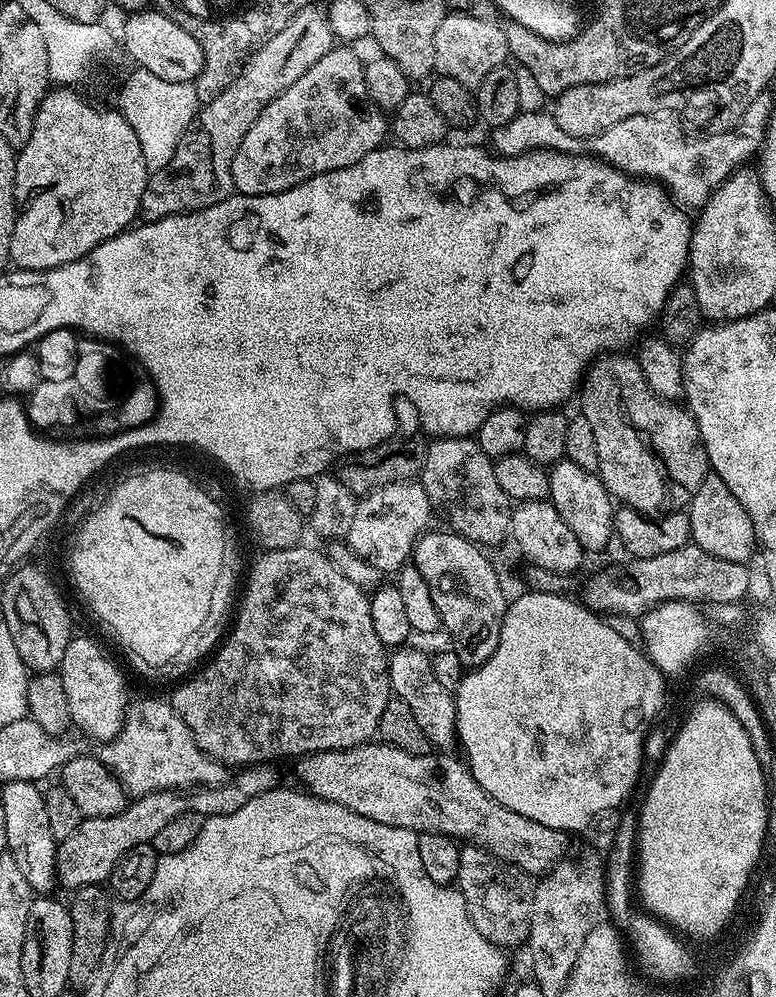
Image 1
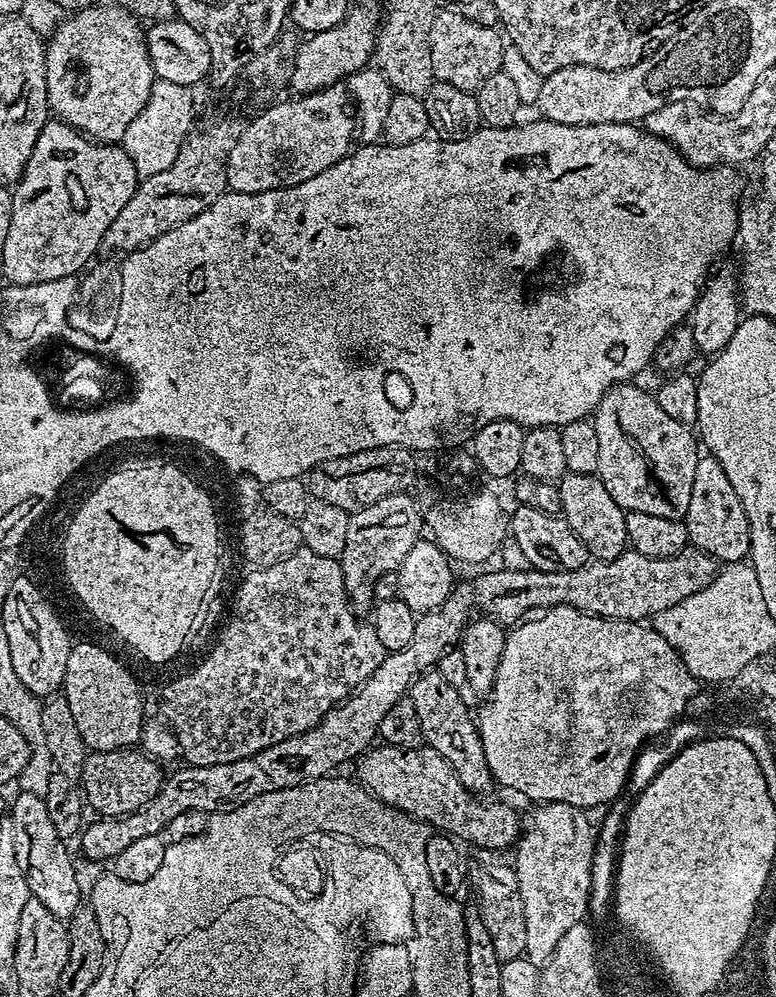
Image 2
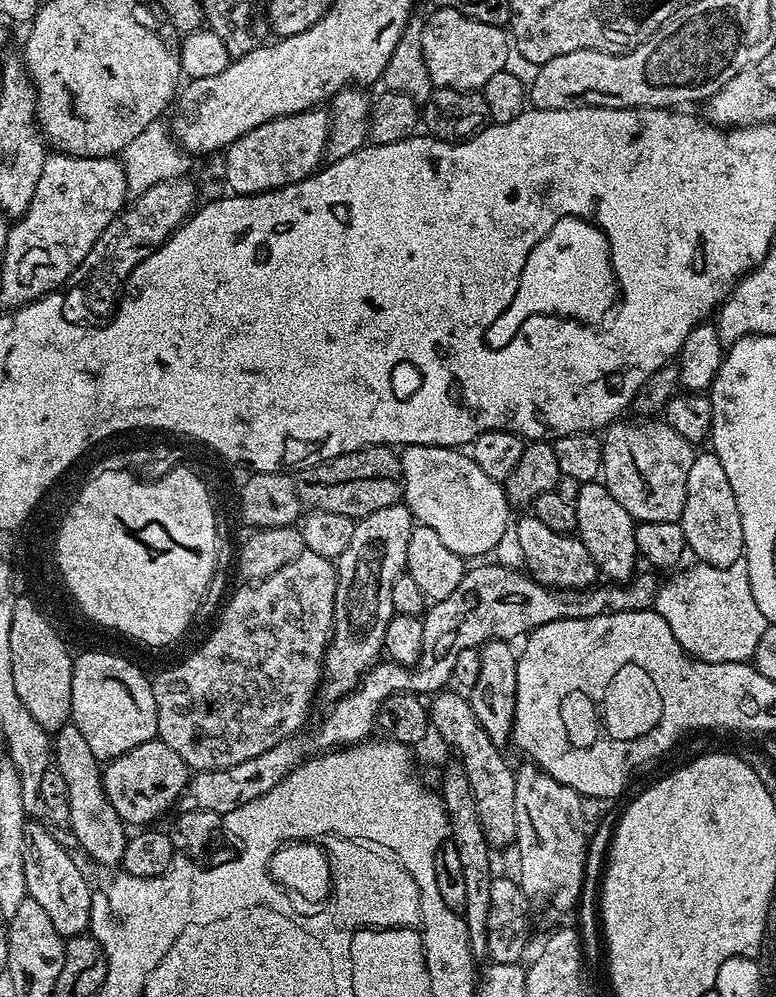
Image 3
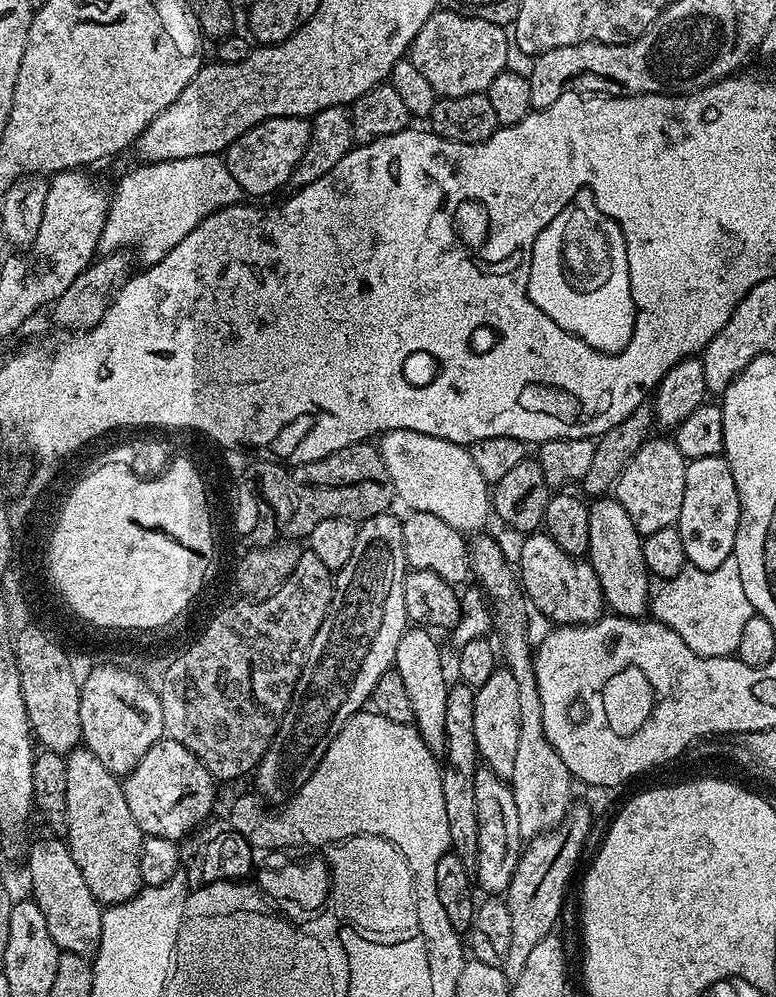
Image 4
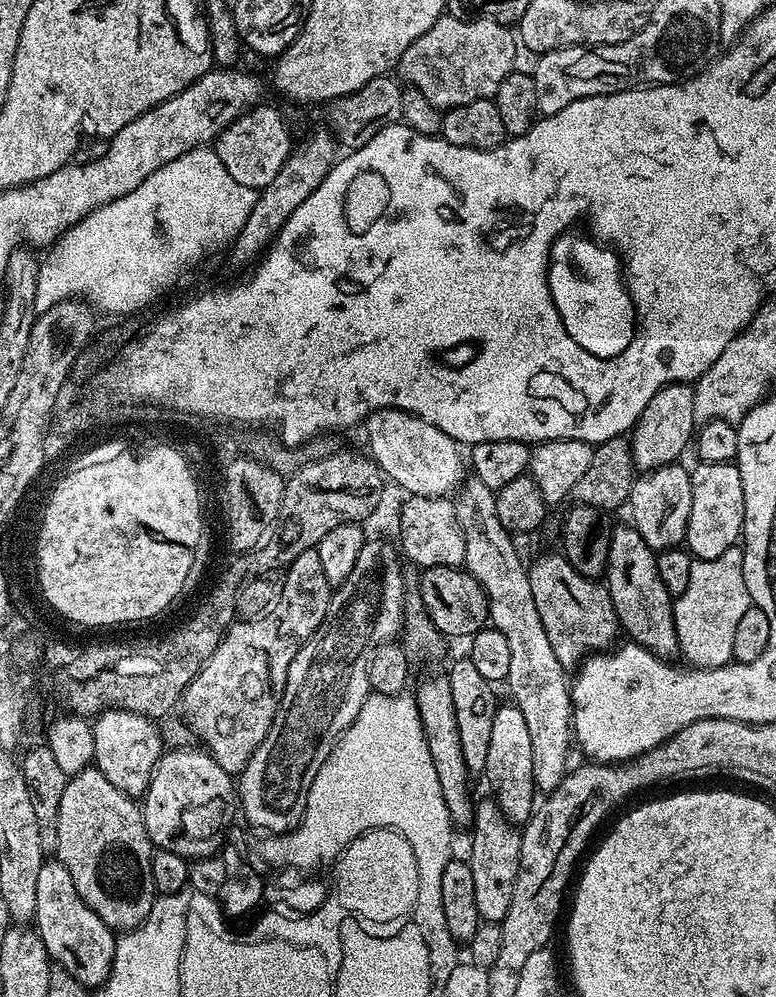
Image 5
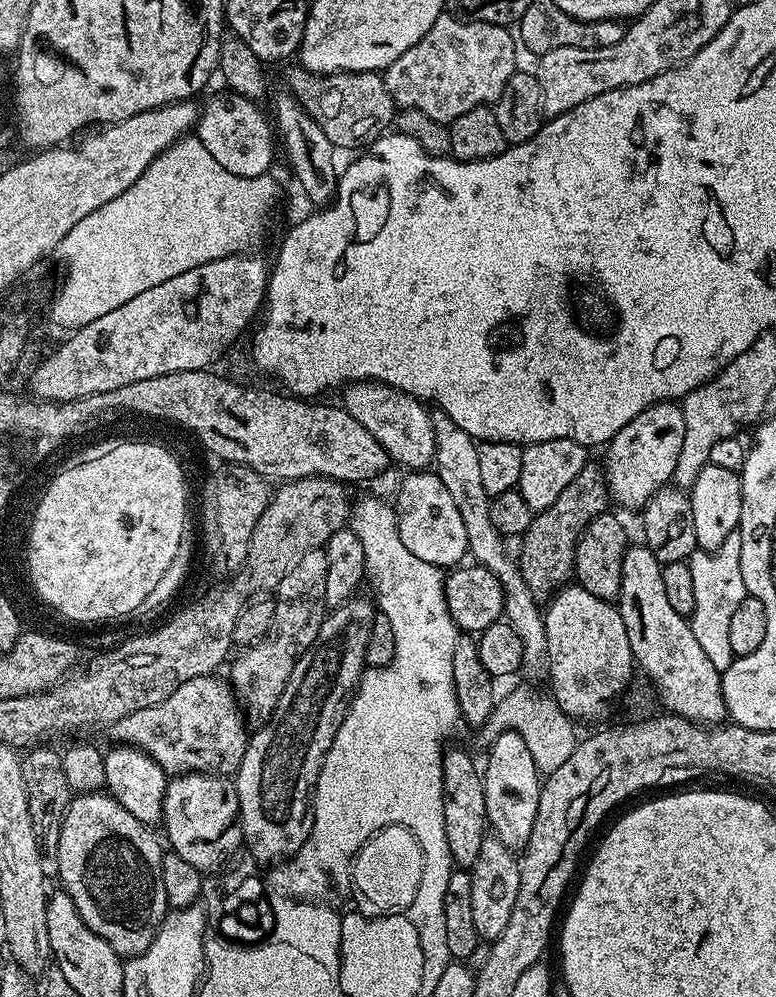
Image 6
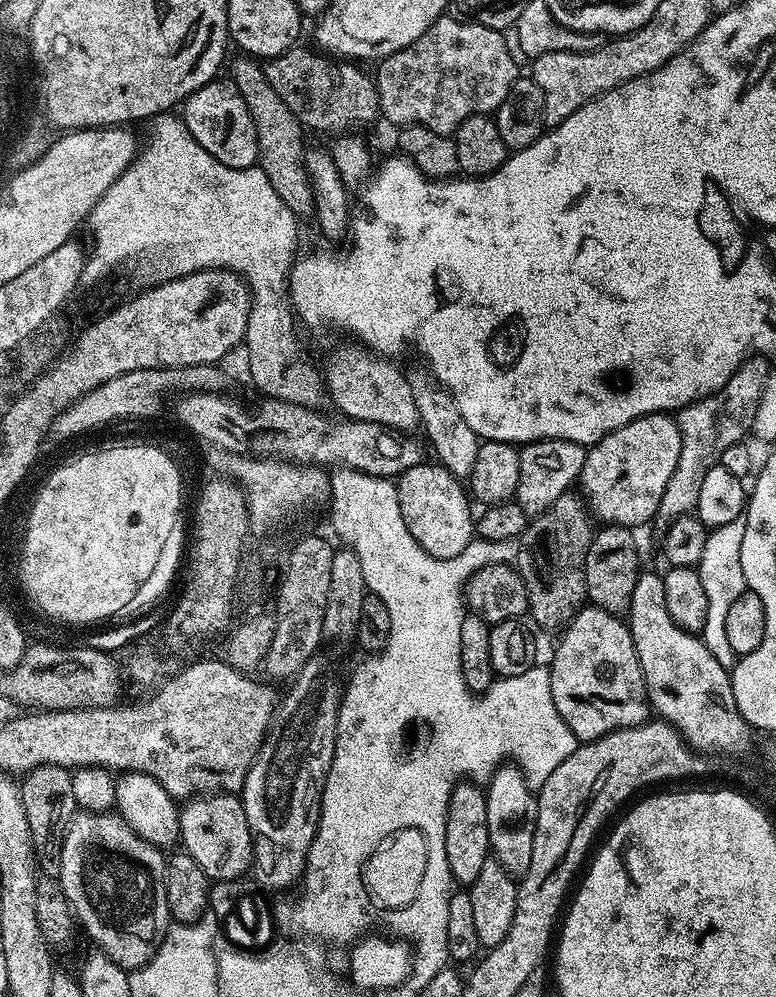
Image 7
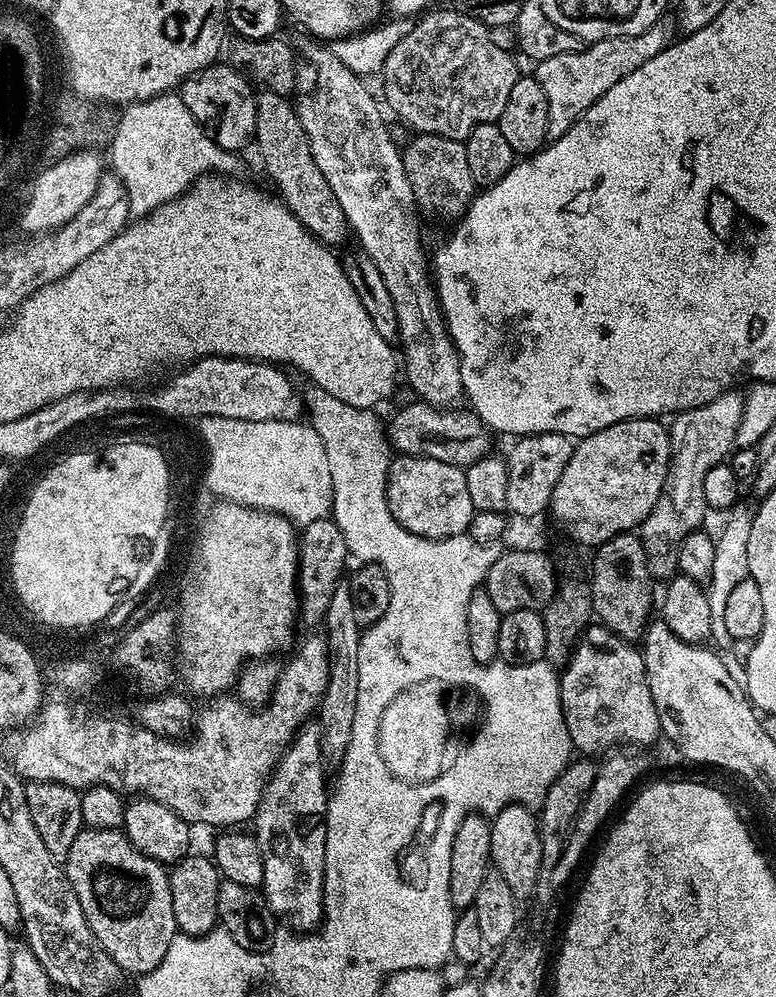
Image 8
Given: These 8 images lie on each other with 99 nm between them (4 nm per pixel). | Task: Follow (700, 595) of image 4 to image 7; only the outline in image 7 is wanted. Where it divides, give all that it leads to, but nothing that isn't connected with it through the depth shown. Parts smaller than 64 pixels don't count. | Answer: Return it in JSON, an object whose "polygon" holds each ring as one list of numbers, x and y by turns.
{"polygon":[[742,518,726,522,726,526,711,529,706,538,706,550,702,550,702,558,698,565,702,586,706,589,708,607,702,639,710,654,714,654,720,665,729,670,735,668,738,657,726,639,726,613,732,603,746,590,742,574,742,534,746,534,746,522]]}

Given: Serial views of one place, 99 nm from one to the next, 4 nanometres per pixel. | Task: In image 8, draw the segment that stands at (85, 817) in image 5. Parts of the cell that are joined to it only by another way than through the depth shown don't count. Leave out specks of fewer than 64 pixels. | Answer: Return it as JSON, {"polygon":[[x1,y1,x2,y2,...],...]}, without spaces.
{"polygon":[[84,828,78,834,78,838,74,838,74,846,70,846,62,867,68,877,70,886,74,890,74,894,78,894,78,902,82,906,82,914,86,914,86,922,90,926,94,938,104,947,106,954,110,954,110,958,119,966,121,973,136,972,135,974,143,974,154,970,154,966,158,966,158,962,162,962,162,958,166,958,166,950,170,950,170,942,178,934,178,929,174,922,174,902,170,898,170,882,168,881,168,872,165,865,159,864,154,858,146,858,146,854,142,854,128,841,128,837,124,835,123,831,115,828,110,830]]}

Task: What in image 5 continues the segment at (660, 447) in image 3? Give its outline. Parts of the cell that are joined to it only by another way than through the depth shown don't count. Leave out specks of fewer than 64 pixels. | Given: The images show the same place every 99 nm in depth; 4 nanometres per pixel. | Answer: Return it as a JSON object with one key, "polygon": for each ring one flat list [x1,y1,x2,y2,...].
{"polygon":[[680,462,663,465,652,471,637,475,632,482,632,493,628,496,627,507,632,508,631,527,642,534,642,542,653,552,665,552,685,543,690,522,692,505,692,474]]}

